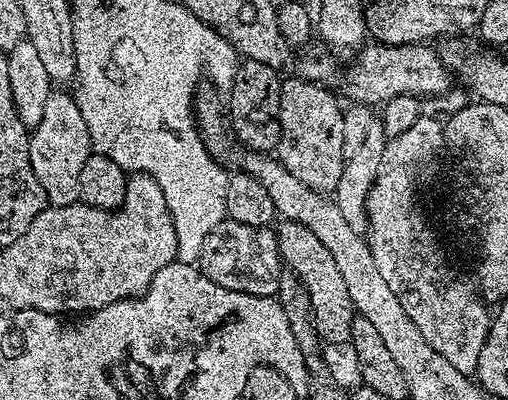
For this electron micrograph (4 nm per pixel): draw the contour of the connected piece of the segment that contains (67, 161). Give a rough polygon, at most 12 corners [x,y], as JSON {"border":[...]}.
{"border":[[54,91],[28,150],[48,205],[80,201],[94,150],[71,92]]}

